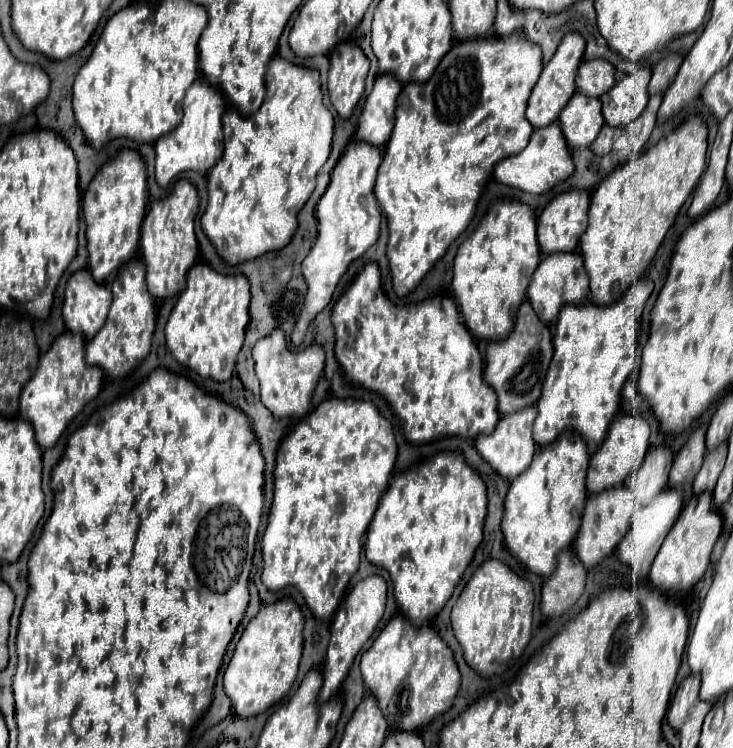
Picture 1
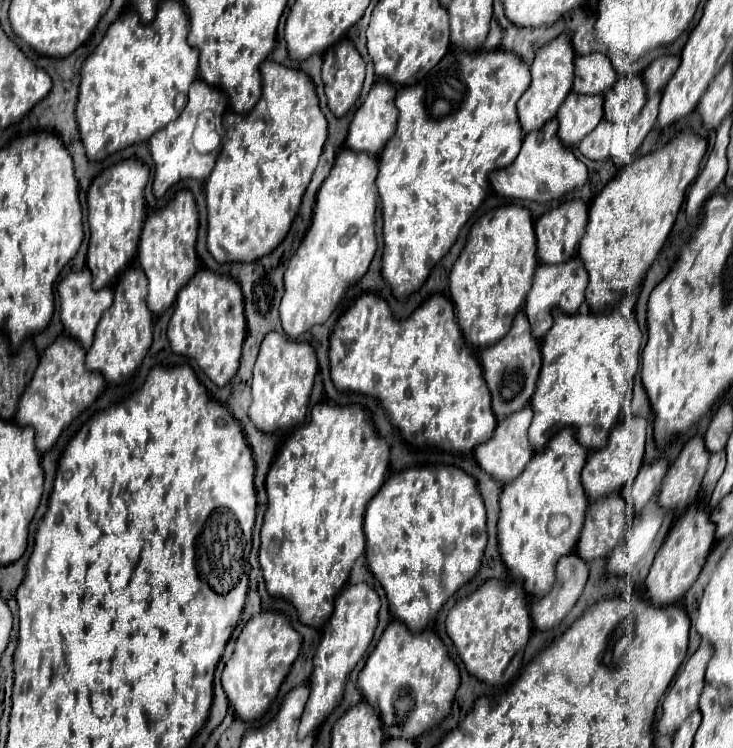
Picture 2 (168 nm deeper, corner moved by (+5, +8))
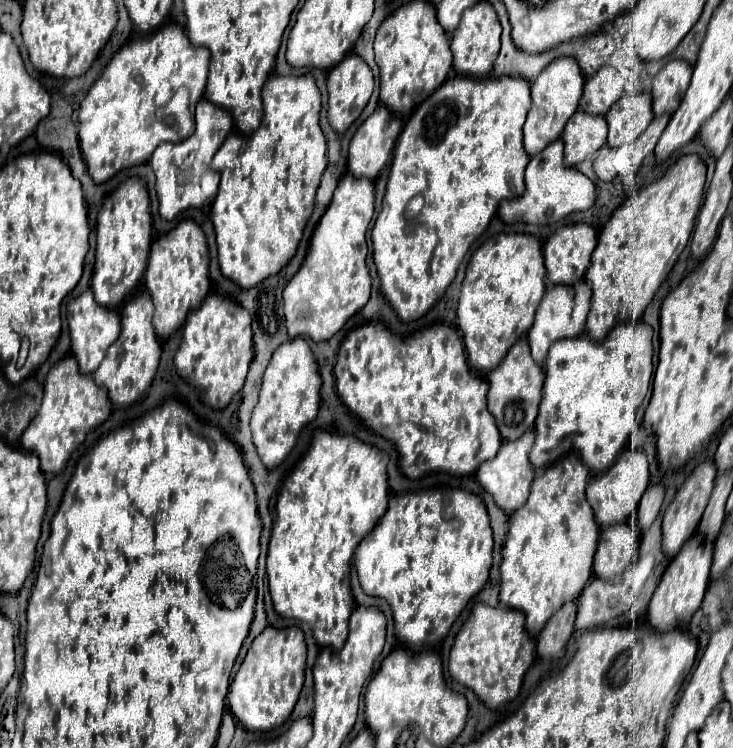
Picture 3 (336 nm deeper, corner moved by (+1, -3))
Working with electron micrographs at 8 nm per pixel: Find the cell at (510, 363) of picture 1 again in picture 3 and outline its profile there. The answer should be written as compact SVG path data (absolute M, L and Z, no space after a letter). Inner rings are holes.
M522 336L506 354L506 360L498 368L494 368L488 374L488 410L496 418L496 426L504 440L516 440L526 430L534 428L534 420L538 416L538 404L540 404L540 392L544 384L544 372L538 364L534 364L530 356L528 340Z

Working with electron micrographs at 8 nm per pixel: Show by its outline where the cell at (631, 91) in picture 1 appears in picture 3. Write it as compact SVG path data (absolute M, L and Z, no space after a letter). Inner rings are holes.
M632 94L620 98L606 114L608 122L608 146L618 148L622 144L632 144L652 122L652 96Z

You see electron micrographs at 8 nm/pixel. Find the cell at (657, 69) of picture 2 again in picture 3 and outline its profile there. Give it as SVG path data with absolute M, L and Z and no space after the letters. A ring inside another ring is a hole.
M672 60L654 76L652 80L654 116L676 112L676 108L680 106L682 94L690 84L692 70L694 68L686 60Z

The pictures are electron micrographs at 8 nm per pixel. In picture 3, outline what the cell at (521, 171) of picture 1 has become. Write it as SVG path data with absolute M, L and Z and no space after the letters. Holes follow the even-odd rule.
M562 140L552 142L546 150L530 158L528 168L526 168L526 192L520 198L506 200L500 204L498 214L506 224L514 222L524 222L524 224L556 224L558 220L574 214L588 210L596 198L596 186L594 182L578 172L576 168L566 168L564 166L564 144Z

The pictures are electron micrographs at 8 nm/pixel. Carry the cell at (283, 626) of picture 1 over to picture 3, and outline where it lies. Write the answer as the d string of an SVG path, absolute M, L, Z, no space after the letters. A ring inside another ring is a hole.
M268 626L260 636L256 636L228 692L228 706L232 714L238 718L238 722L246 730L262 732L282 726L292 714L294 704L300 696L304 684L304 666L306 642L304 632L298 626L292 626L288 630Z

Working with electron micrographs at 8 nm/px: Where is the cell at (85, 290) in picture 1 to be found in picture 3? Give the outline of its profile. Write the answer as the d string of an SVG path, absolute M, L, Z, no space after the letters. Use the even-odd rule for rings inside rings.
M86 290L84 294L74 298L66 306L66 318L68 318L68 326L70 326L72 352L74 352L74 358L78 360L80 372L92 374L94 368L98 368L98 364L104 360L108 346L114 344L114 340L120 336L120 314L116 310L108 310L108 308L102 308L100 304L96 304L92 292Z

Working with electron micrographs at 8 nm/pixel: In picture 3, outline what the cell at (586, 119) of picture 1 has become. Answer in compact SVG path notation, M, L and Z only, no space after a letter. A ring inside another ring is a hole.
M582 110L574 112L574 116L568 120L562 140L564 140L564 164L576 166L586 156L594 154L598 148L606 144L608 136L608 124L604 116L592 116Z

